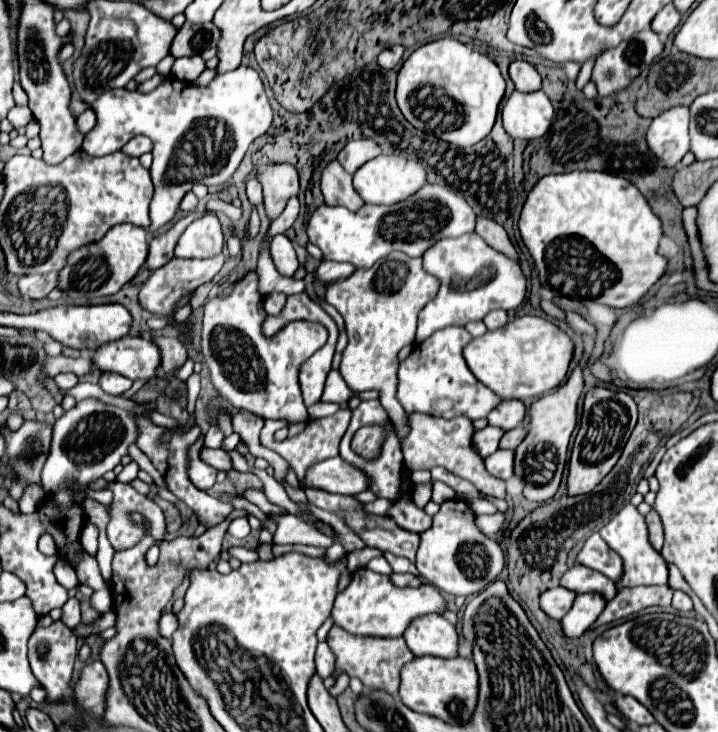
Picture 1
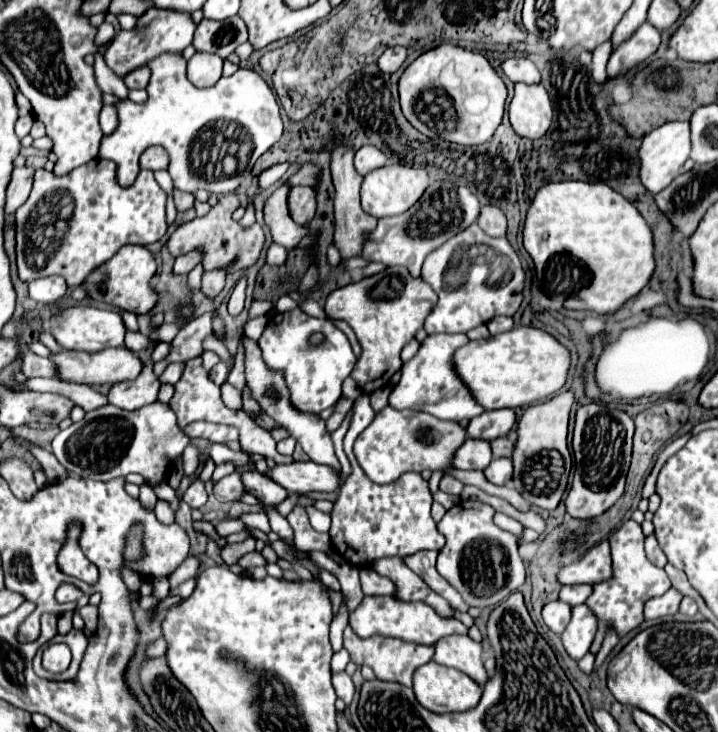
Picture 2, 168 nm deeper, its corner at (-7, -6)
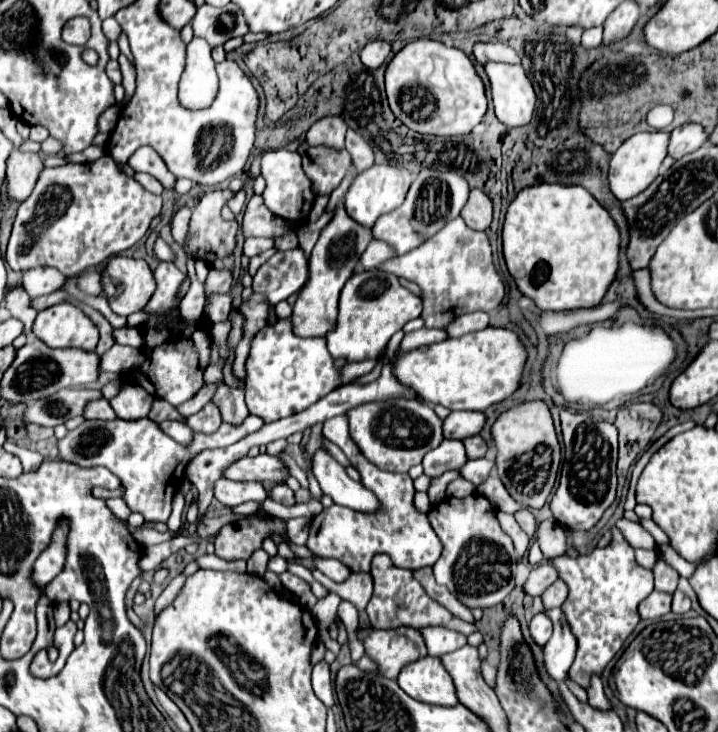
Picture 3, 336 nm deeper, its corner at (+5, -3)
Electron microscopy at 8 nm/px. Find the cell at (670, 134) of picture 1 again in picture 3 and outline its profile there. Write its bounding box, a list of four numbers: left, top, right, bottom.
[610,131,670,201]

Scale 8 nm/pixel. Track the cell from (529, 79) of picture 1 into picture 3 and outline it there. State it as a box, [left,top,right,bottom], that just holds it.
[474,43,520,65]

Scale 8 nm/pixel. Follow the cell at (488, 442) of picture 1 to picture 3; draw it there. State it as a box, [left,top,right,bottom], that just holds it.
[422,439,468,477]

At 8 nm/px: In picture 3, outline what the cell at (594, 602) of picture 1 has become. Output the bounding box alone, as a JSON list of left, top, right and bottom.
[544,609,578,681]

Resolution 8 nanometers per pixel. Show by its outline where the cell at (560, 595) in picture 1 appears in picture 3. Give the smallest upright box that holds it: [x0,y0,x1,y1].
[530,613,552,645]

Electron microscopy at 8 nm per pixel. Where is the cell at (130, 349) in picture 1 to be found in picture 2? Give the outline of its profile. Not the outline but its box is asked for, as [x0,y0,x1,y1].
[50,348,142,384]

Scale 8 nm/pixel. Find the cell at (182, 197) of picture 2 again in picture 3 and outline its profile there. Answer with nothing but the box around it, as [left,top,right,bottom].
[136,173,164,195]

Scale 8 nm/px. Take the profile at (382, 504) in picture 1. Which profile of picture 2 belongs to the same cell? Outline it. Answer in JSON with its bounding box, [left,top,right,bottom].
[308,508,330,532]

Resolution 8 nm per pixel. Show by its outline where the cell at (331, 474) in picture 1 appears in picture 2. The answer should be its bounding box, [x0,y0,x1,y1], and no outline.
[266,460,340,494]

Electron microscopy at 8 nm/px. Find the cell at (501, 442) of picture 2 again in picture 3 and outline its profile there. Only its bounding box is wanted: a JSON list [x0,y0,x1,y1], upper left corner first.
[464,435,486,459]

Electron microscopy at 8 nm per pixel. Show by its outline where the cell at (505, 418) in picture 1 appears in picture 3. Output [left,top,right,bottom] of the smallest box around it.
[444,411,486,439]

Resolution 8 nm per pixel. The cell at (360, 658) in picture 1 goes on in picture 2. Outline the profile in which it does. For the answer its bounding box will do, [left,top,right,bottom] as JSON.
[344,626,434,686]

